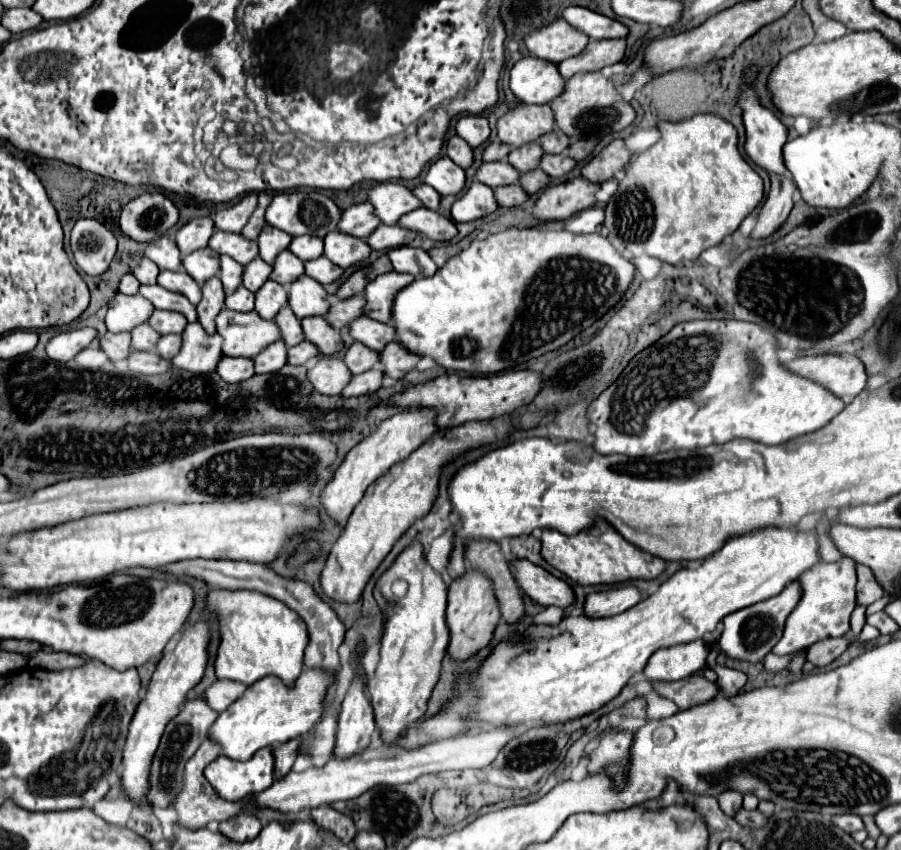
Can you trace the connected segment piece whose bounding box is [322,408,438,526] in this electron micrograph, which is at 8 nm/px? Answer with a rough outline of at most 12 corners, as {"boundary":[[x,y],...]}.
{"boundary":[[406,410],[356,444],[322,490],[346,524],[366,488],[438,430],[434,410]]}

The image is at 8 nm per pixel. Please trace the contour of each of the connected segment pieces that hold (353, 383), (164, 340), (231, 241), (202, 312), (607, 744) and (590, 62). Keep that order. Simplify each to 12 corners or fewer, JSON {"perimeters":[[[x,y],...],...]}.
{"perimeters":[[[372,368],[352,376],[342,396],[372,394],[382,388],[384,372]],[[162,336],[156,352],[174,358],[182,348],[182,336]],[[216,230],[208,246],[246,266],[258,244],[242,234]],[[220,278],[202,286],[196,306],[198,322],[208,334],[216,334],[214,318],[224,308]],[[604,732],[590,774],[606,770],[620,784],[632,734]],[[590,40],[558,64],[564,80],[624,58],[626,40]]]}

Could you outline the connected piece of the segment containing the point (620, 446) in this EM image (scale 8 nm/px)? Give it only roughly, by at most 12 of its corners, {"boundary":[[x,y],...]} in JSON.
{"boundary":[[740,320],[676,324],[590,404],[596,452],[784,444],[846,404]]}

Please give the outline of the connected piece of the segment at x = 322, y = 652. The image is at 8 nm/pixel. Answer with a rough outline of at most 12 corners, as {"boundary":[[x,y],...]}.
{"boundary":[[182,560],[174,578],[256,590],[308,626],[306,668],[340,672],[344,624],[308,582],[268,564]]}

